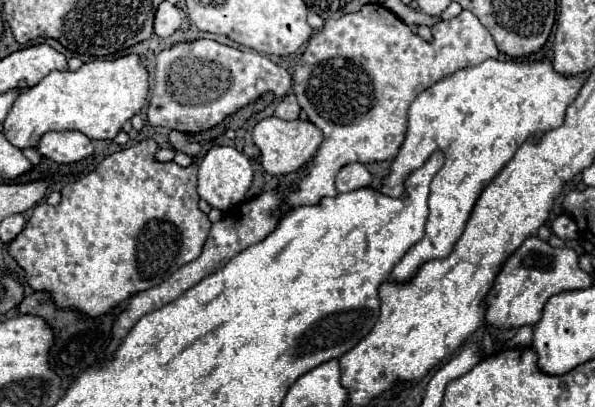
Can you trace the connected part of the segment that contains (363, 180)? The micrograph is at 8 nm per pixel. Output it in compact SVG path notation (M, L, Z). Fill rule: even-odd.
M349 163L337 173L335 187L339 193L353 191L359 187L371 187L371 173L365 169L363 163Z

